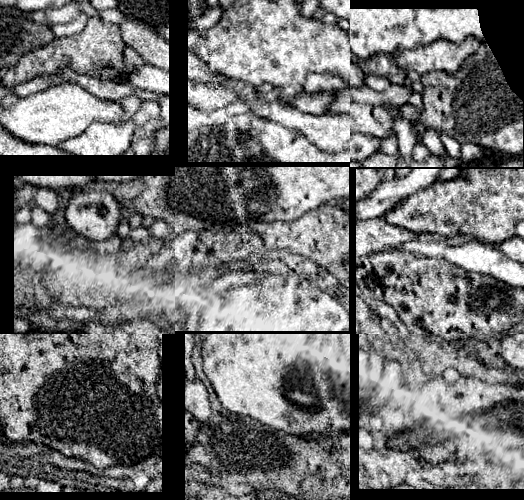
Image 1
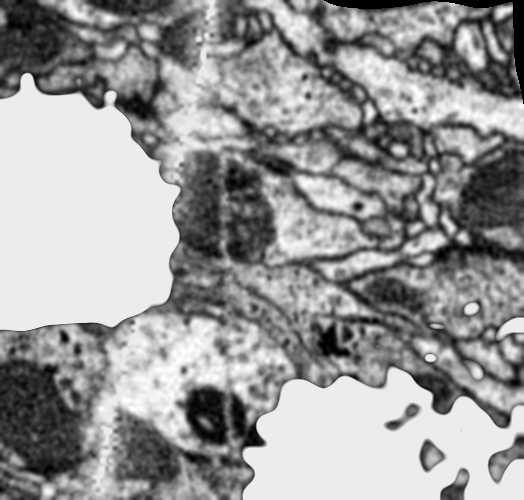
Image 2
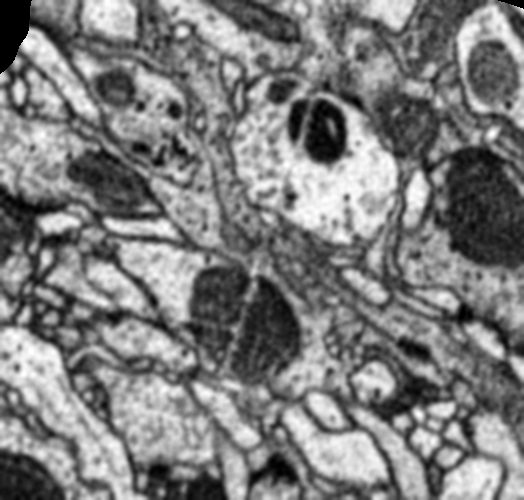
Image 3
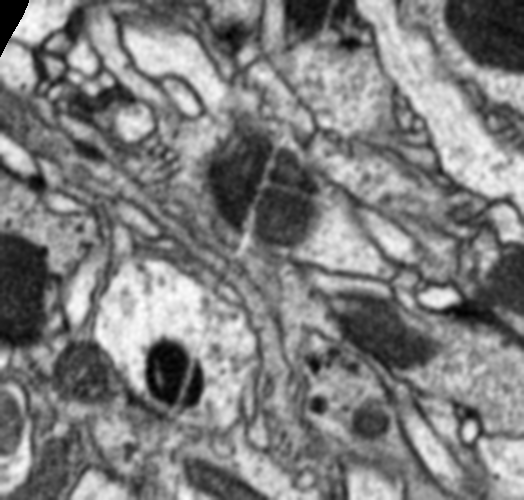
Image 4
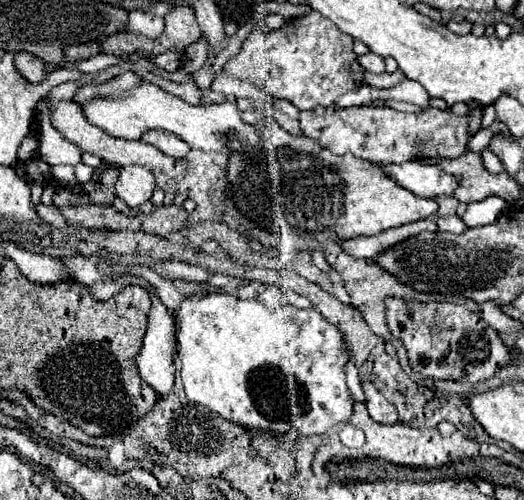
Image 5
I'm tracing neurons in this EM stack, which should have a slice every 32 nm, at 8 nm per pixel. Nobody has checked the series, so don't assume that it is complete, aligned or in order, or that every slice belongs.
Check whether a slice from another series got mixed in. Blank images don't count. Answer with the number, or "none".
none

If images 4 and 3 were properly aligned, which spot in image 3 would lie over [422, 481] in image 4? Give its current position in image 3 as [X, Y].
[63, 38]

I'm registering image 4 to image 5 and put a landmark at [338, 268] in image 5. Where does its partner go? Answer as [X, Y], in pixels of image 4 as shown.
[284, 285]

